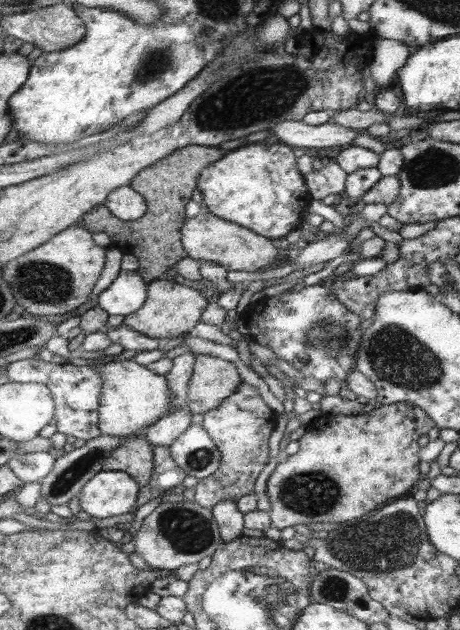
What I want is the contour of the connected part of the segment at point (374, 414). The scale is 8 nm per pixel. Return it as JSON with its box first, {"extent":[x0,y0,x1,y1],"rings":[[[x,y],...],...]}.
{"extent":[267,404,436,531],"rings":[[[414,404],[382,405],[358,415],[321,414],[305,427],[299,451],[281,459],[267,480],[271,526],[283,531],[312,522],[348,523],[422,485],[418,440],[436,421]]]}

